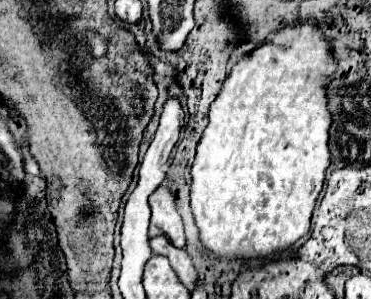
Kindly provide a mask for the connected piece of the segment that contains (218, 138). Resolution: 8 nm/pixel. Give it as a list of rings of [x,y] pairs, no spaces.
[[[303,22],[301,26],[295,28],[283,28],[275,34],[271,34],[259,48],[255,48],[247,58],[243,58],[239,64],[235,64],[235,68],[229,72],[227,80],[223,82],[223,88],[219,92],[219,96],[215,98],[215,102],[211,104],[209,110],[209,126],[205,128],[199,144],[197,144],[197,156],[195,162],[191,166],[191,176],[193,176],[193,184],[191,184],[191,210],[199,228],[199,240],[205,246],[205,250],[209,250],[211,254],[215,254],[215,258],[219,260],[273,260],[277,254],[285,252],[287,248],[291,248],[299,238],[303,238],[309,228],[311,228],[311,214],[315,208],[315,200],[323,188],[323,180],[325,180],[325,170],[329,166],[329,126],[331,126],[331,112],[327,110],[327,96],[323,86],[327,86],[329,82],[329,74],[335,70],[335,64],[331,60],[331,48],[325,42],[325,38],[319,34],[319,30],[315,28],[315,24]]]

